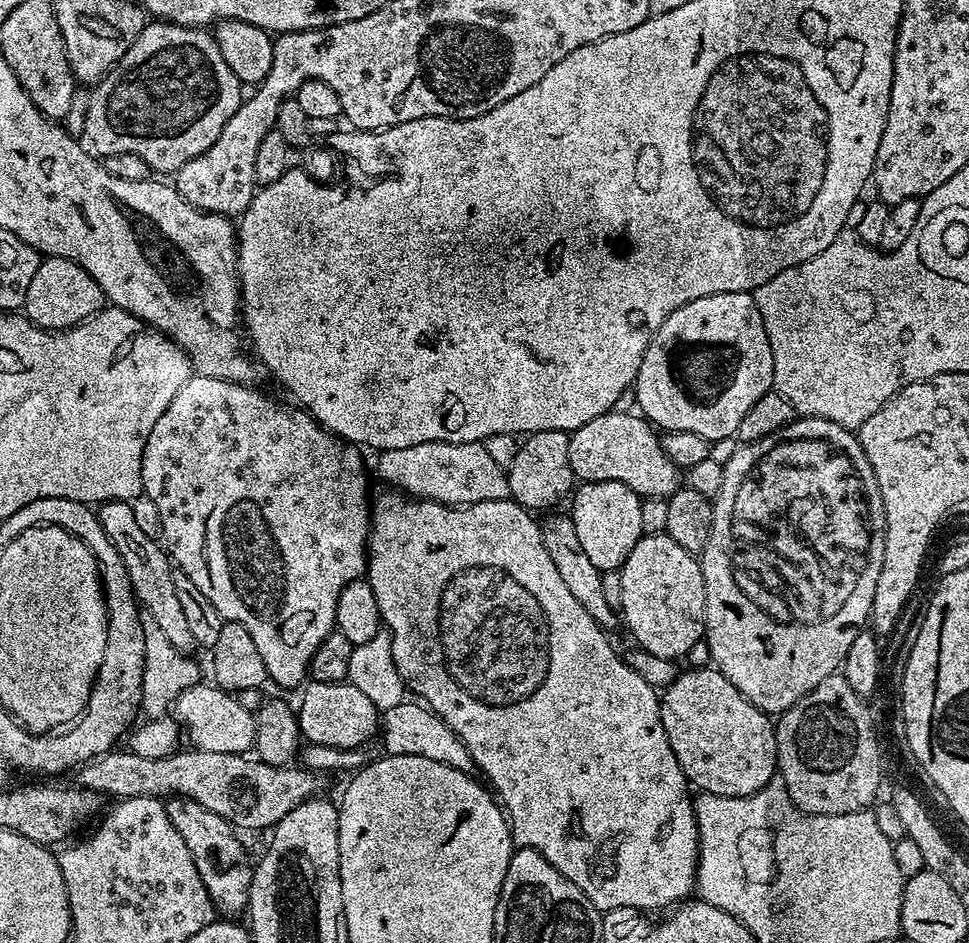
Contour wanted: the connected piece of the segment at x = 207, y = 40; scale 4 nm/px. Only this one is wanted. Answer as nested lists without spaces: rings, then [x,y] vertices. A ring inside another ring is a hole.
[[[167,22],[145,23],[142,34],[126,50],[115,68],[91,89],[88,109],[84,112],[84,132],[93,153],[101,157],[114,154],[138,154],[156,174],[174,174],[198,154],[206,154],[222,134],[226,122],[234,118],[242,103],[239,78],[226,66],[226,58],[216,45],[215,35],[201,27],[187,28]]]

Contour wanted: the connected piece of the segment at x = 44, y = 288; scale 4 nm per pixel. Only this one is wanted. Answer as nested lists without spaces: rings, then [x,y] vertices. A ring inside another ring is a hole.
[[[44,256],[34,273],[34,279],[30,281],[30,287],[26,289],[26,302],[22,312],[39,328],[63,330],[89,320],[105,304],[104,292],[98,282],[94,282],[94,278],[90,278],[90,274],[82,270],[82,266],[66,258]]]

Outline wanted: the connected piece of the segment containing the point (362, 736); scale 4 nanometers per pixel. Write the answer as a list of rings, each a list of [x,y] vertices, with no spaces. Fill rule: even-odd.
[[[308,682],[303,685],[300,694],[296,720],[300,724],[300,735],[308,744],[360,750],[367,740],[377,739],[382,723],[381,713],[374,702],[370,702],[370,698],[358,690],[358,686],[347,682]]]

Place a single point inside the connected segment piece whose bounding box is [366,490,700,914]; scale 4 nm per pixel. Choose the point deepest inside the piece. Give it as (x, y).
(483, 629)

